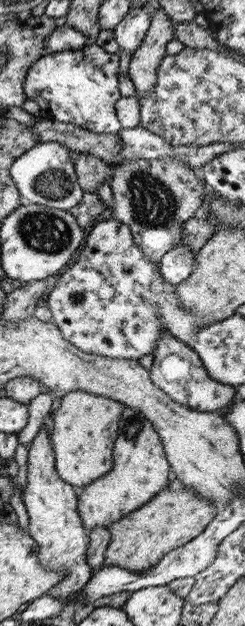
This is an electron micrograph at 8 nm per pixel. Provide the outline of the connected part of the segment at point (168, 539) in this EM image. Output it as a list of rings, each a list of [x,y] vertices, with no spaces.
[[[173,485],[173,489],[169,487],[169,489],[159,491],[157,495],[153,496],[153,499],[150,499],[141,507],[115,521],[107,528],[107,531],[110,533],[110,540],[102,559],[102,565],[119,566],[134,572],[148,570],[159,562],[161,557],[168,551],[176,550],[179,546],[197,537],[216,515],[217,508],[213,506],[214,503],[210,502],[207,498],[202,498],[195,493],[191,493],[191,491],[185,491],[185,489],[181,489],[176,485]]]

